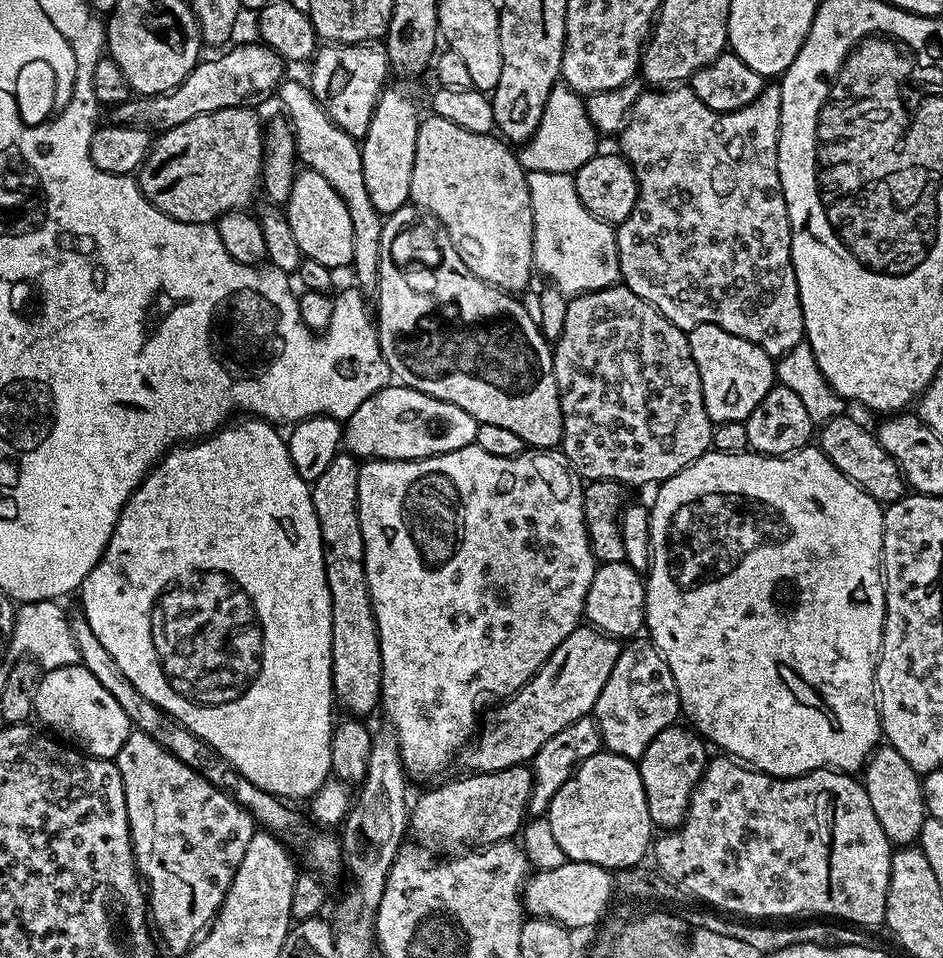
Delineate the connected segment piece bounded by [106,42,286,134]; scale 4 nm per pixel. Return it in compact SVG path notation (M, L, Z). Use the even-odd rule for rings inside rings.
M255 42L256 44L240 44L237 48L229 47L227 50L229 52L224 52L221 54L217 60L207 60L207 58L201 59L199 63L197 63L196 68L194 70L190 70L190 74L185 78L177 88L172 89L170 92L163 92L162 94L158 94L157 96L142 96L137 95L135 98L130 98L126 102L122 102L121 104L109 107L107 109L108 117L106 117L107 123L109 124L125 124L126 126L130 126L131 128L143 128L145 130L151 130L153 133L159 134L161 132L165 132L166 130L170 130L174 126L182 126L182 122L190 122L190 118L194 118L198 114L210 114L214 110L226 110L227 108L246 108L249 106L257 106L256 104L260 104L264 99L267 98L268 95L275 93L277 89L279 89L280 81L285 79L286 72L284 72L284 67L286 67L286 61L283 56L279 56L275 50L268 47L267 44L263 42Z

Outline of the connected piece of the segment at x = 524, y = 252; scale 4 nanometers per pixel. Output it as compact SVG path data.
M425 115L420 122L418 142L414 150L410 200L416 207L425 208L443 222L452 245L458 250L469 272L509 294L520 294L531 282L532 276L534 277L534 261L528 173L520 165L519 155L499 135L474 134L474 130L464 130L454 122L446 122L446 118L441 116Z

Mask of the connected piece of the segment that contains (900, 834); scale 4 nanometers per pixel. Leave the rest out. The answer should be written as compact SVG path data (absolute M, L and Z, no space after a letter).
M886 742L881 743L879 747L877 747L876 751L872 753L868 758L868 763L864 765L862 769L862 783L864 785L864 789L866 790L866 794L870 798L870 807L874 810L874 815L878 817L878 822L882 822L882 830L886 830L886 838L890 841L893 846L912 846L917 843L920 839L920 831L922 830L922 826L924 825L924 821L926 819L926 805L924 803L924 786L922 783L921 773L916 772L914 770L914 766L910 766L910 762L906 762L906 758L902 758L902 754L898 754L898 750L894 750L889 744Z

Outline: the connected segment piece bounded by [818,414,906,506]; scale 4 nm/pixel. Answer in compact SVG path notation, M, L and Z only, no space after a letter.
M848 415L835 416L830 422L819 425L818 447L822 454L826 454L826 458L830 458L830 462L834 462L834 466L838 466L838 470L842 470L842 474L850 478L850 482L866 490L866 494L879 500L881 505L887 506L902 499L906 494L906 485L899 464L893 456L886 454L875 431L867 432L854 417Z

